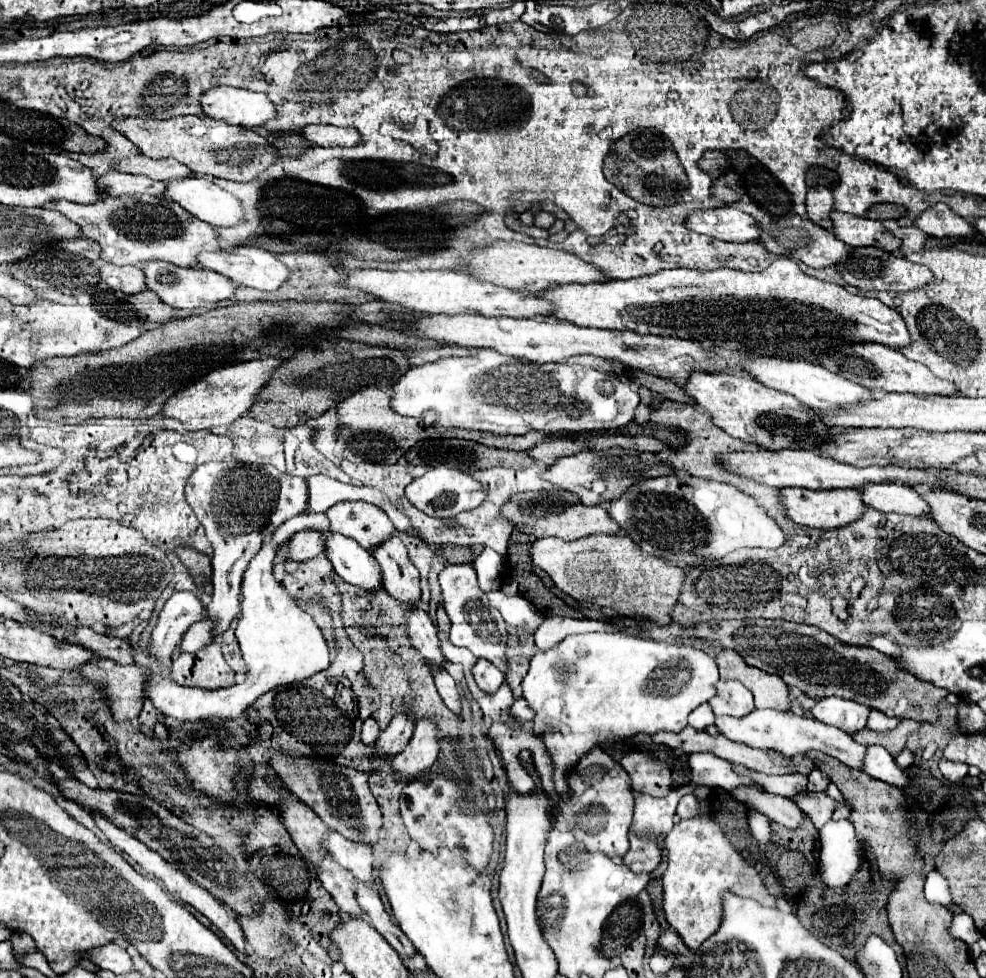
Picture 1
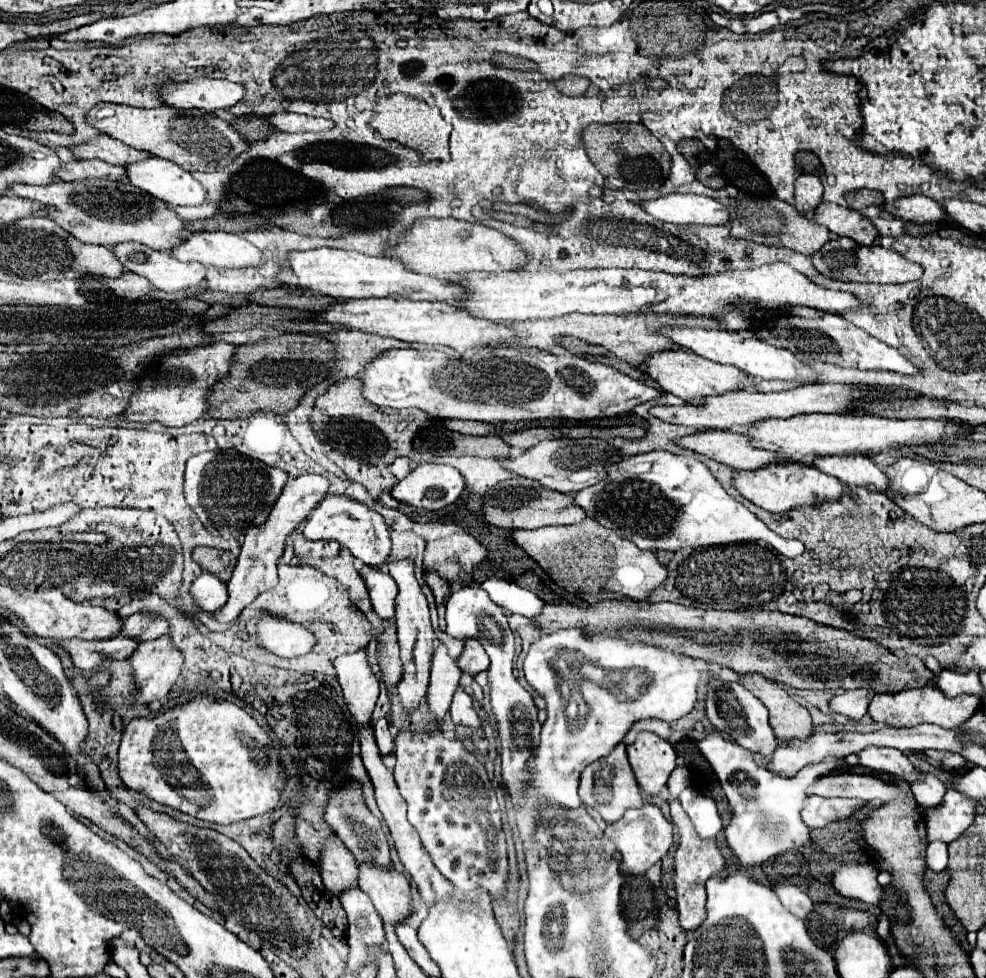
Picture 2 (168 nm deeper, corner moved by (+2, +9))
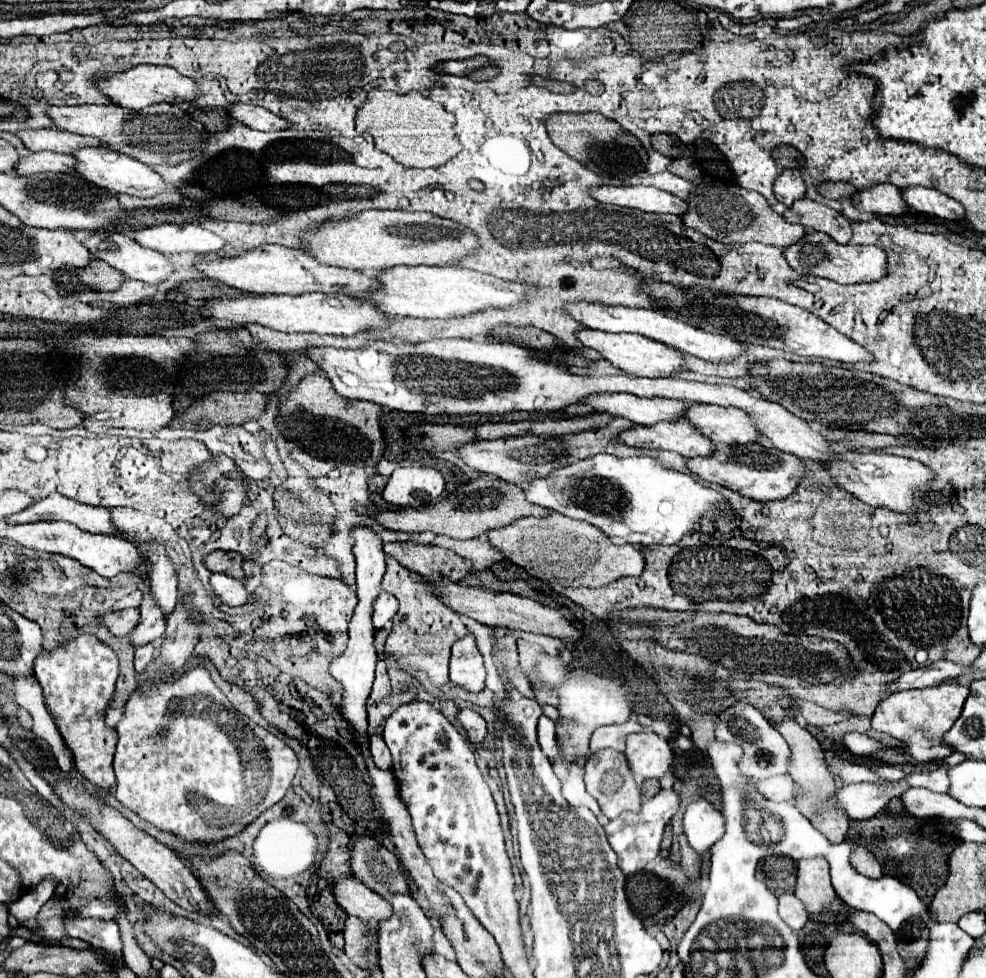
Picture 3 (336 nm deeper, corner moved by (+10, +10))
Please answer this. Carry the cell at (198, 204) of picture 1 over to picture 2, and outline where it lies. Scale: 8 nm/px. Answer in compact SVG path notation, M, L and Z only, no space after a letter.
M151 157L127 165L127 175L131 185L167 201L169 205L201 207L207 201L207 189L189 171L167 159Z

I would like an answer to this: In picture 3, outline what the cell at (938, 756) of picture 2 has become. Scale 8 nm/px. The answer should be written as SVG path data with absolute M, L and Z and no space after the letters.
M943 682L931 688L895 692L877 706L873 714L873 728L907 744L907 750L915 762L943 760L953 752L953 748L943 742L943 734L959 718L967 696L969 696L969 688L957 682Z

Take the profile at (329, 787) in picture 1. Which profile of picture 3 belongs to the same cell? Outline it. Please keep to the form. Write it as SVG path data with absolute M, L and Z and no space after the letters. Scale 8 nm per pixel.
M359 838L351 854L353 874L381 896L411 894L399 858L373 838Z

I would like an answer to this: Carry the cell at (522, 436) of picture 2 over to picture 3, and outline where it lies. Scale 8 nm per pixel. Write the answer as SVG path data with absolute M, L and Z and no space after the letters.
M487 422L475 426L475 434L483 440L495 440L495 438L517 436L527 432L529 432L529 422Z

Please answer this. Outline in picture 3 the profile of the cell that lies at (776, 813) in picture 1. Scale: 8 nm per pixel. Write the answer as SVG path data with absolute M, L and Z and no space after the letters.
M907 780L897 782L861 782L849 784L839 790L837 800L827 802L827 806L841 806L851 816L851 820L867 820L873 818L879 810L883 810L891 798L897 798L903 790L907 790Z

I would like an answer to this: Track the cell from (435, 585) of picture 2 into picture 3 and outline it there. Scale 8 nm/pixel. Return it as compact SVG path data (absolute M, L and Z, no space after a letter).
M415 540L407 542L383 542L385 554L393 556L401 566L417 572L429 580L437 580L439 576L447 576L453 582L465 578L467 572L473 570L471 560L463 560L451 550L419 544Z

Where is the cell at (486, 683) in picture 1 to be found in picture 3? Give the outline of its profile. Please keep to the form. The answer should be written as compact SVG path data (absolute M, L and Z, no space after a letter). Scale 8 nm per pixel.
M465 634L453 644L449 680L469 692L481 692L485 688L483 656L477 650L473 634Z

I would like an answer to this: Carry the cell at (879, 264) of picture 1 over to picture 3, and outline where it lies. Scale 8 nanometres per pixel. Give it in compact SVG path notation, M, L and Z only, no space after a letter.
M807 232L799 242L787 246L783 250L789 266L803 276L819 276L829 278L839 284L859 284L859 282L875 282L885 276L887 256L877 246L859 246L859 244L837 244L823 232Z

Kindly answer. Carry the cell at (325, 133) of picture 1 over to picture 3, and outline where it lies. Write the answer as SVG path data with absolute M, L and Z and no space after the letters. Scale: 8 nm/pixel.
M237 102L237 104L231 104L227 108L229 116L249 128L255 128L255 130L263 130L263 132L269 132L269 130L283 130L283 128L289 128L291 124L287 124L287 120L275 116L273 112L261 108L261 106L251 106L251 104L243 104L243 102Z

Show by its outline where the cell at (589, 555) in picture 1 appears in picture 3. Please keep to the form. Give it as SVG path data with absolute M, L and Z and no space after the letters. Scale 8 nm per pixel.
M549 512L543 518L527 516L509 526L487 532L493 548L497 548L513 564L525 568L531 576L547 584L587 584L601 586L623 576L639 576L643 572L643 556L633 544L615 546L599 532L599 528Z

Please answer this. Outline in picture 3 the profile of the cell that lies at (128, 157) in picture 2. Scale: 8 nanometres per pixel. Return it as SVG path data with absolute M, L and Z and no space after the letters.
M39 128L39 130L19 130L17 132L19 140L23 146L31 152L39 150L51 150L51 152L61 152L69 154L75 148L83 146L101 146L99 140L91 140L91 136L79 136L71 134L67 130L57 130L57 128Z

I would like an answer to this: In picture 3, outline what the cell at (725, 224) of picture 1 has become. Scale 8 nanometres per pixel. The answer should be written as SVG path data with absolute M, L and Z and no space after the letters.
M595 186L589 194L603 202L615 204L625 208L637 208L643 212L657 212L657 214L677 214L681 216L687 212L687 202L665 192L659 188L647 186Z

